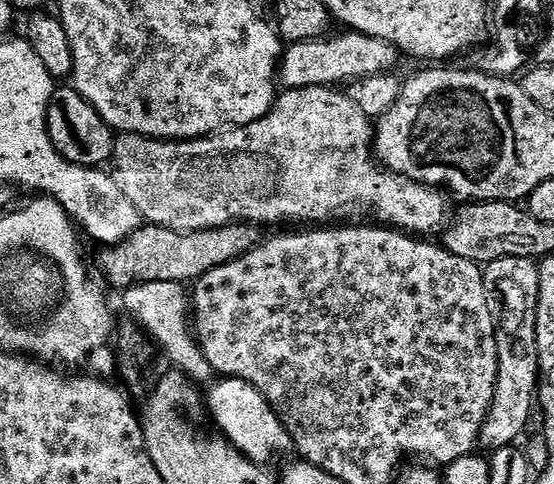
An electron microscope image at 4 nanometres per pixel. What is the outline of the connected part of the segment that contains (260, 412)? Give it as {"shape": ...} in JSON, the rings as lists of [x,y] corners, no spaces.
{"shape":[[[222,377],[210,391],[210,415],[221,434],[241,455],[247,455],[254,463],[269,464],[269,459],[291,450],[290,434],[282,418],[274,412],[274,406],[258,392],[251,383],[243,379]]]}

